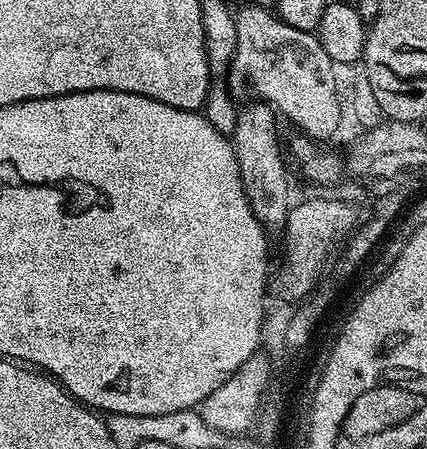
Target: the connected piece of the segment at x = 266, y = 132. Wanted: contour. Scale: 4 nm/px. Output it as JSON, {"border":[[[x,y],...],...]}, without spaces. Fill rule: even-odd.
{"border":[[[252,102],[245,109],[244,107],[238,112],[236,119],[236,128],[231,134],[231,149],[233,156],[237,161],[238,175],[243,178],[243,183],[249,189],[249,195],[253,199],[253,205],[261,219],[265,223],[279,223],[283,219],[283,211],[291,205],[289,198],[289,185],[287,183],[287,173],[285,163],[279,147],[279,137],[277,135],[276,112],[264,102]]]}

